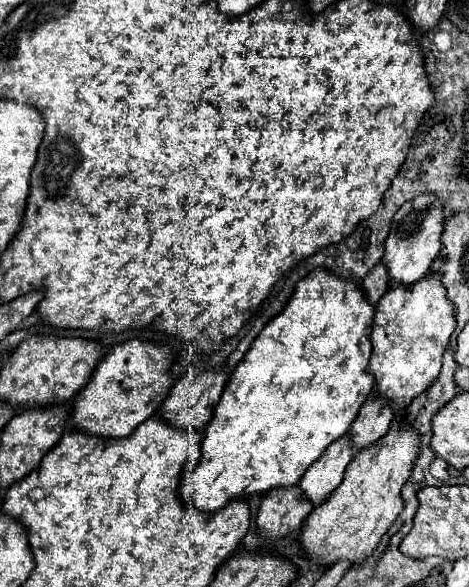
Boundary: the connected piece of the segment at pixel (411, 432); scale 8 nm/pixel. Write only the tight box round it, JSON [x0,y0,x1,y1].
[299,416,419,566]

